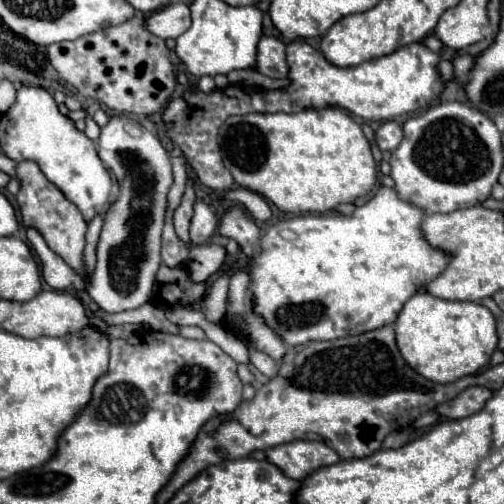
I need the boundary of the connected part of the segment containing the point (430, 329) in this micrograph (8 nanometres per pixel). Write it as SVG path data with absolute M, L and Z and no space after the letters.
M427 292L411 296L395 320L397 346L405 362L431 382L445 384L475 374L497 348L495 318L479 302L439 300Z

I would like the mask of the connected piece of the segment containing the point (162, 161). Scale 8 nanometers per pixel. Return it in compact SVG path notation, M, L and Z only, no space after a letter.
M111 116L101 128L97 152L103 164L117 176L121 194L105 212L97 246L97 268L93 276L89 276L87 292L105 312L135 310L149 302L155 272L161 264L161 228L167 192L173 184L171 160L157 136L125 116Z

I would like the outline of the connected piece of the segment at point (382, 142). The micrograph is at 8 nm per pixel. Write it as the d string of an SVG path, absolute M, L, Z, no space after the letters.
M383 122L377 132L375 132L375 142L379 146L381 152L393 152L399 142L403 140L403 132L401 132L401 126L397 122Z

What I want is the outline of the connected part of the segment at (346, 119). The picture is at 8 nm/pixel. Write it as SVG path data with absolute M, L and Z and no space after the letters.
M309 108L297 114L253 112L245 116L229 116L219 128L219 148L223 164L231 172L233 180L239 186L269 198L283 212L327 214L339 204L367 196L377 182L371 146L359 124L341 108Z

